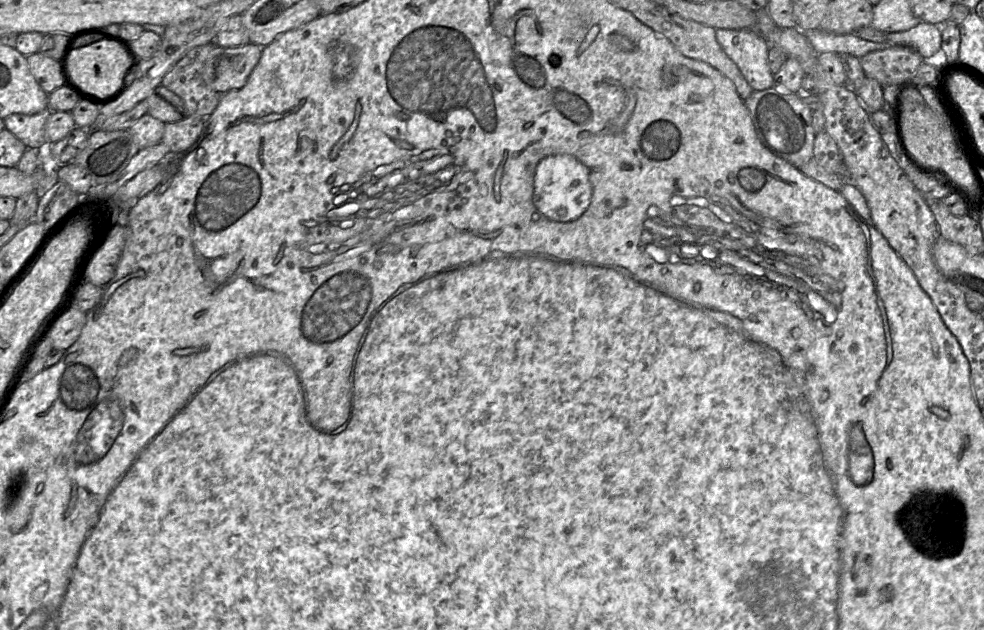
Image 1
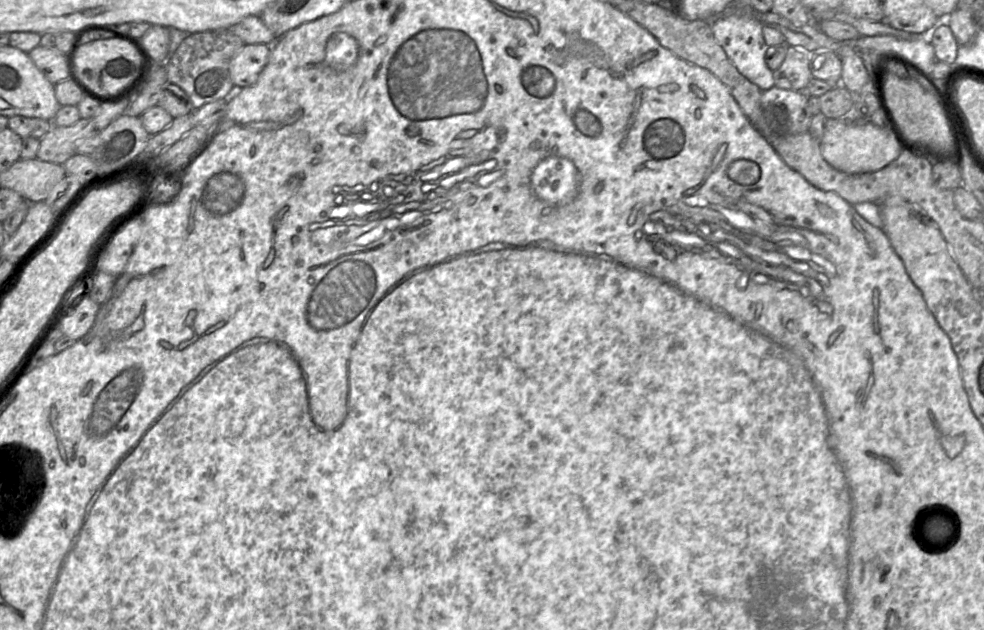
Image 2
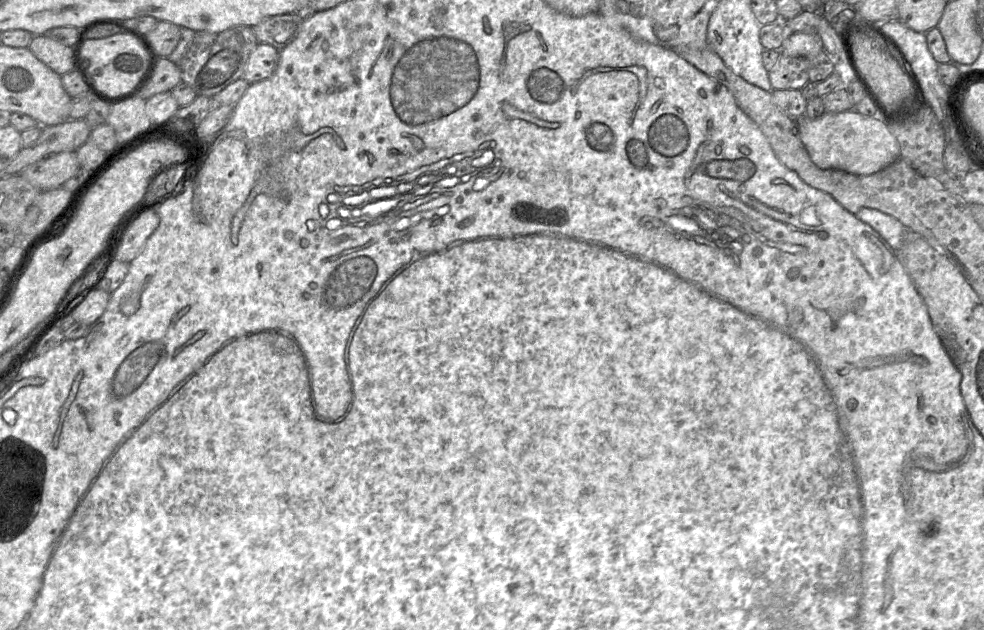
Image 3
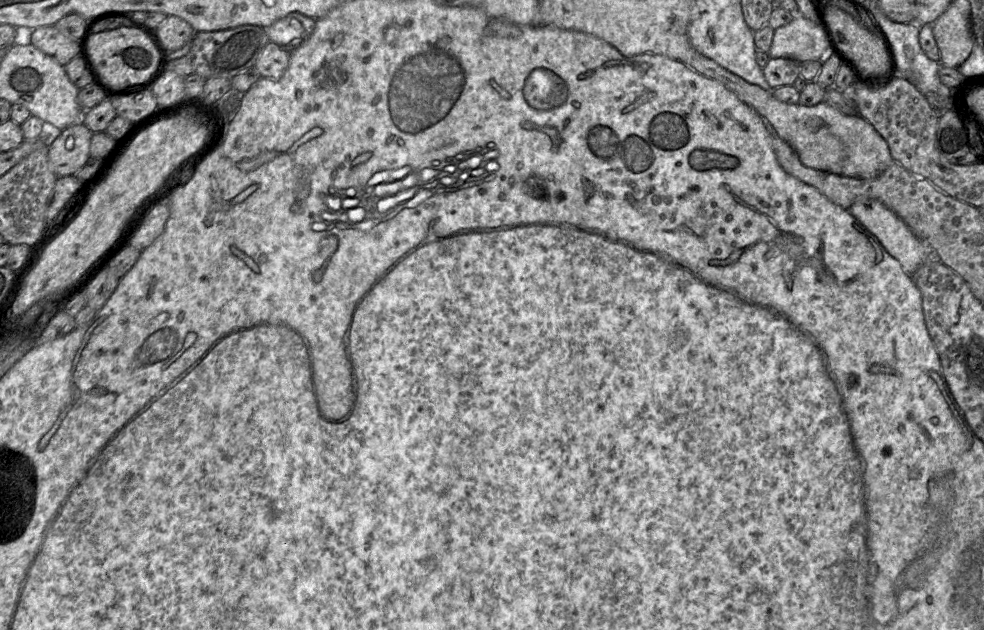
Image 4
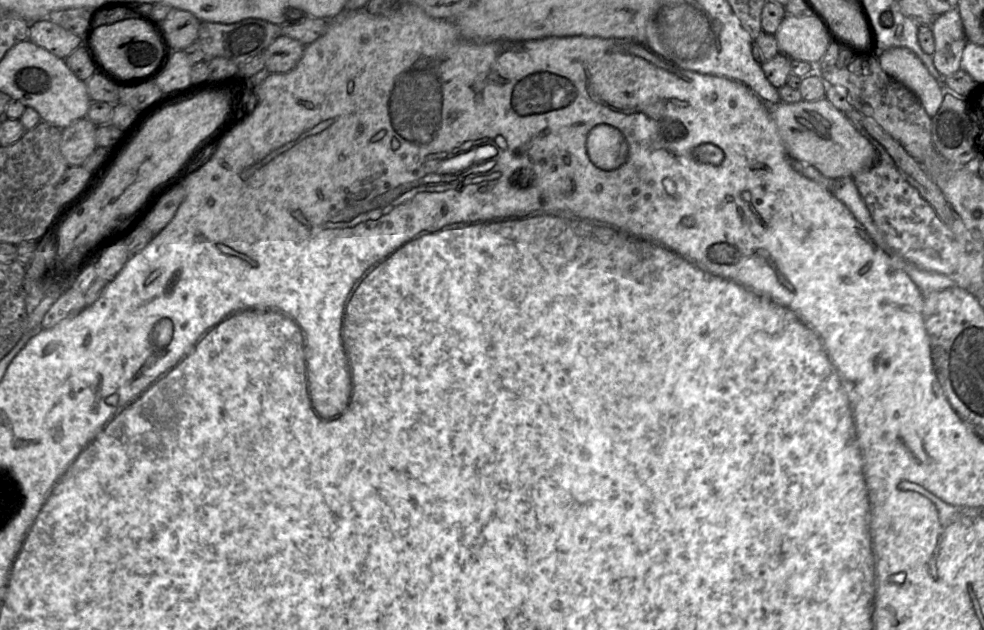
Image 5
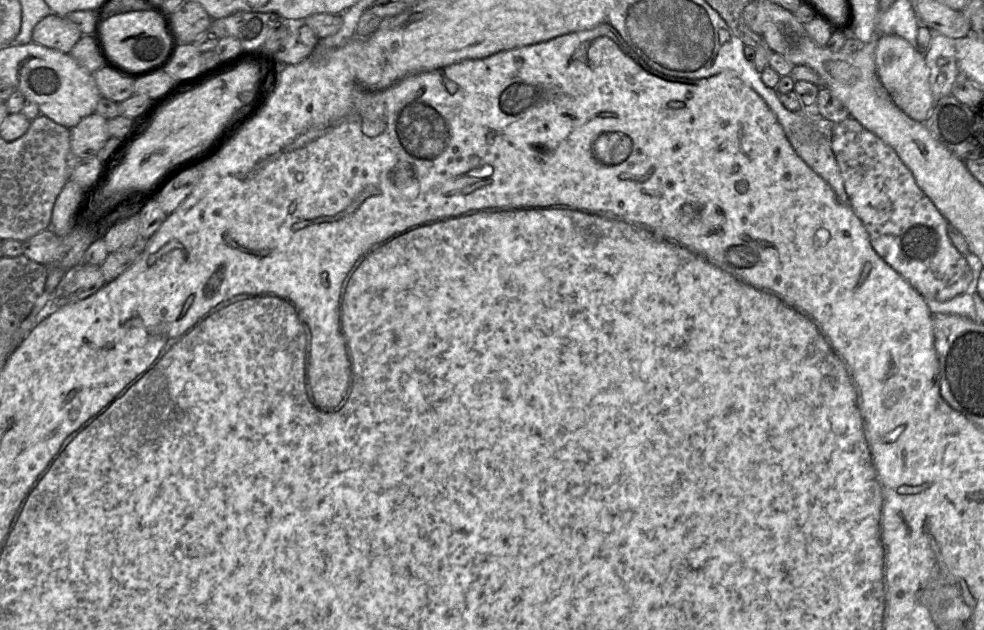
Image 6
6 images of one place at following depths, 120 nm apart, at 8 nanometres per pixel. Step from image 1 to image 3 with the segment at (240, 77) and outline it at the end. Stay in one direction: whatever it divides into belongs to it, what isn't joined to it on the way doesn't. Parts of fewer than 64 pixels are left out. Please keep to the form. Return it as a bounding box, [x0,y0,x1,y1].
[243,43,279,83]

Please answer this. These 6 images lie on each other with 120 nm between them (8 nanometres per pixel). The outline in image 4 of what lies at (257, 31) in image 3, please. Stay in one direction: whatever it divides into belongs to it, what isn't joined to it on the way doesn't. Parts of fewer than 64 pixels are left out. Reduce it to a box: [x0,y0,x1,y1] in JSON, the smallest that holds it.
[264,12,315,50]

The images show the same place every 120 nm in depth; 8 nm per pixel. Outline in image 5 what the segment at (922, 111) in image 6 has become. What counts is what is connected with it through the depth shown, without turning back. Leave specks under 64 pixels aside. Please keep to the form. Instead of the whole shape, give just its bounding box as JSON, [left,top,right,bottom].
[877,47,945,118]

